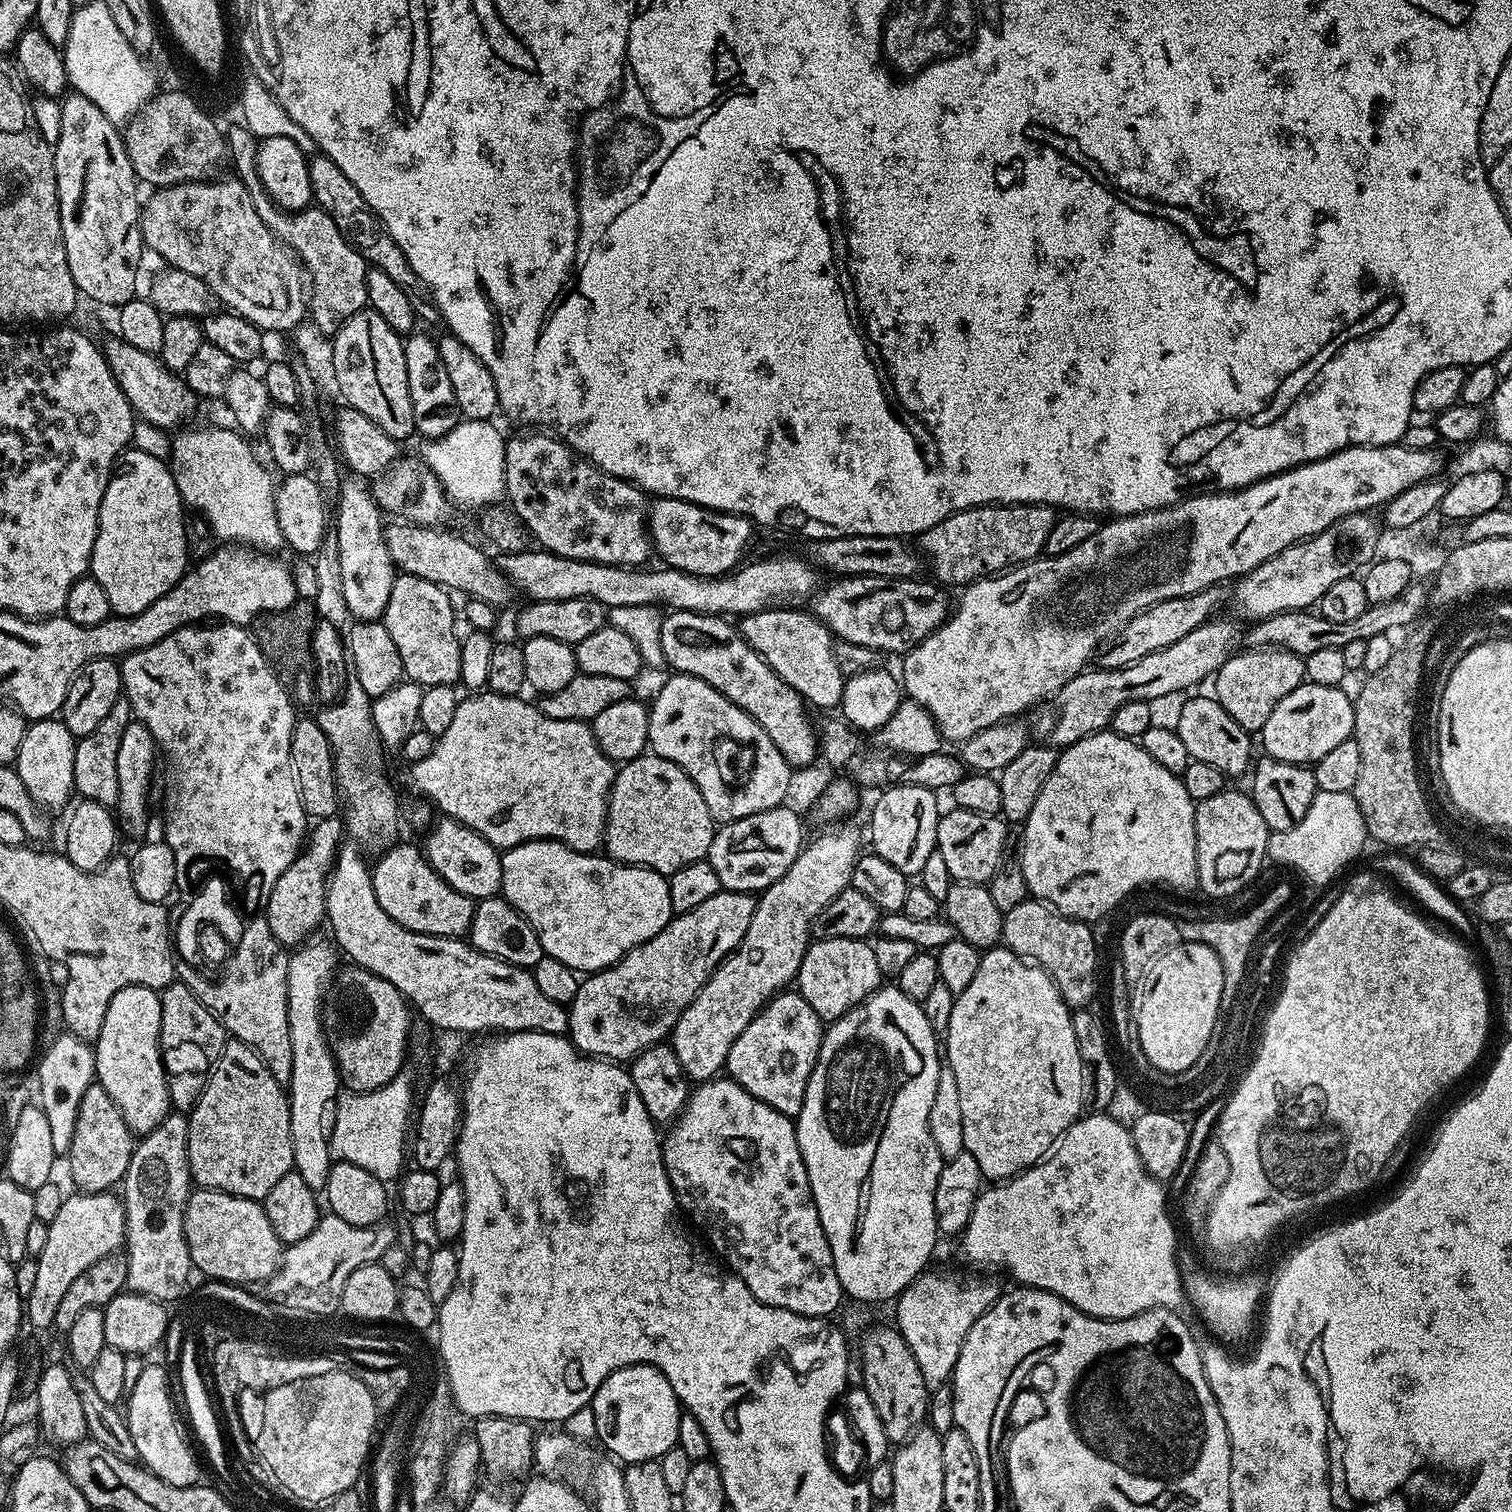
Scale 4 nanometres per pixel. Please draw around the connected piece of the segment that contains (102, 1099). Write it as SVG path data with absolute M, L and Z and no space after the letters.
M98 1082L88 1087L82 1094L82 1106L78 1106L78 1122L74 1122L74 1139L66 1154L68 1172L75 1186L82 1192L106 1192L123 1181L126 1166L130 1166L134 1133L126 1126L122 1110L114 1106L114 1098Z

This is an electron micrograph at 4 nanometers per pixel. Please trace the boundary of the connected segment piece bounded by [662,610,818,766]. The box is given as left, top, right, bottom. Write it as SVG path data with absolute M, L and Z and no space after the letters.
M669 611L662 622L662 654L664 664L672 667L677 673L702 678L714 690L718 690L730 702L734 702L750 718L754 718L770 734L774 746L789 760L800 759L801 765L811 765L818 756L818 736L814 724L804 717L800 707L805 707L806 701L799 692L794 691L781 676L776 673L766 661L749 646L740 636L737 625L718 616L703 616L701 612Z

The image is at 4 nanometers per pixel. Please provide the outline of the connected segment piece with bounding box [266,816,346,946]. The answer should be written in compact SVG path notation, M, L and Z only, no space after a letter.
M336 816L325 820L316 820L311 825L306 836L306 843L294 862L274 882L274 890L268 899L266 919L274 938L285 946L299 946L309 939L310 934L319 924L326 920L324 911L324 894L328 882L328 874L336 862L336 853L342 847L342 839L345 835L345 825Z

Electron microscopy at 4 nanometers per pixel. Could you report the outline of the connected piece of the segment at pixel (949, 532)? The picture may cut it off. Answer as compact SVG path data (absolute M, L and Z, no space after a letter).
M989 504L983 508L967 508L950 514L942 522L930 526L930 530L921 532L918 548L926 557L927 563L928 560L932 563L932 572L941 585L967 586L983 577L994 576L1015 568L1018 564L1027 564L1028 561L1037 559L1043 553L1046 537L1050 535L1050 530L1054 530L1057 518L1057 509L1050 504Z

